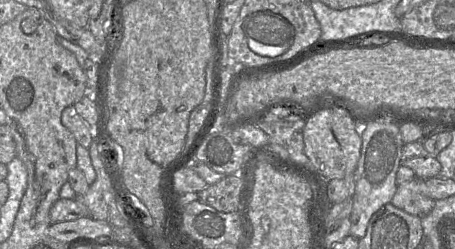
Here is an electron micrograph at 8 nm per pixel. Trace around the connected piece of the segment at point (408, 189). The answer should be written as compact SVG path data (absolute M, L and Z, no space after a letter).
M414 178L412 181L397 186L396 192L390 203L397 208L420 218L428 215L435 206L435 200L432 200L420 193L421 180L427 179Z

